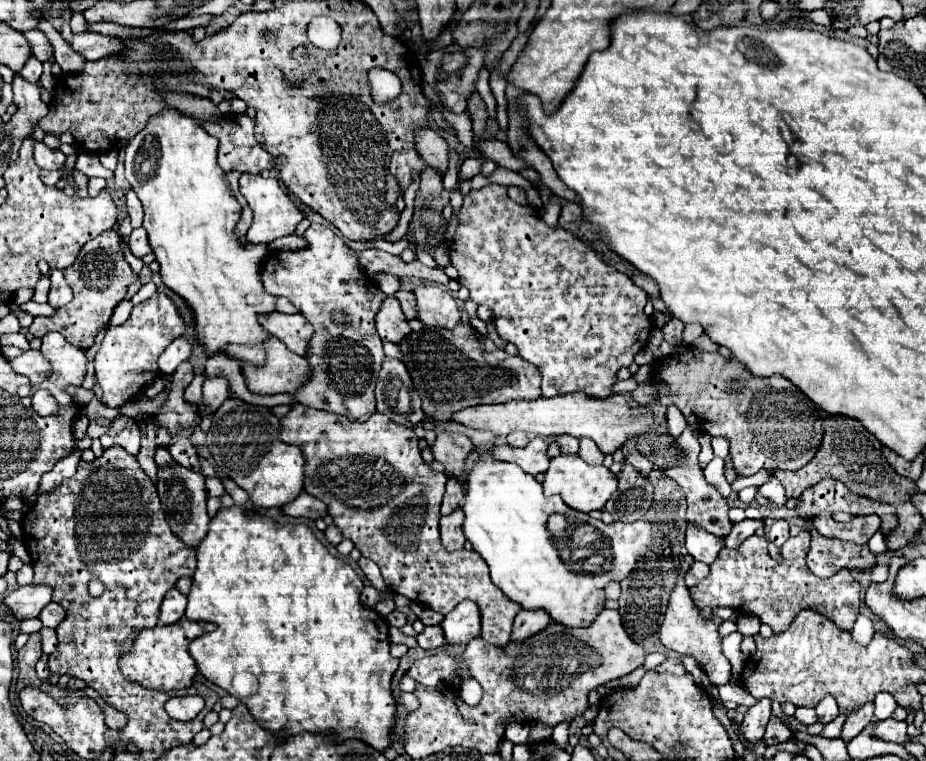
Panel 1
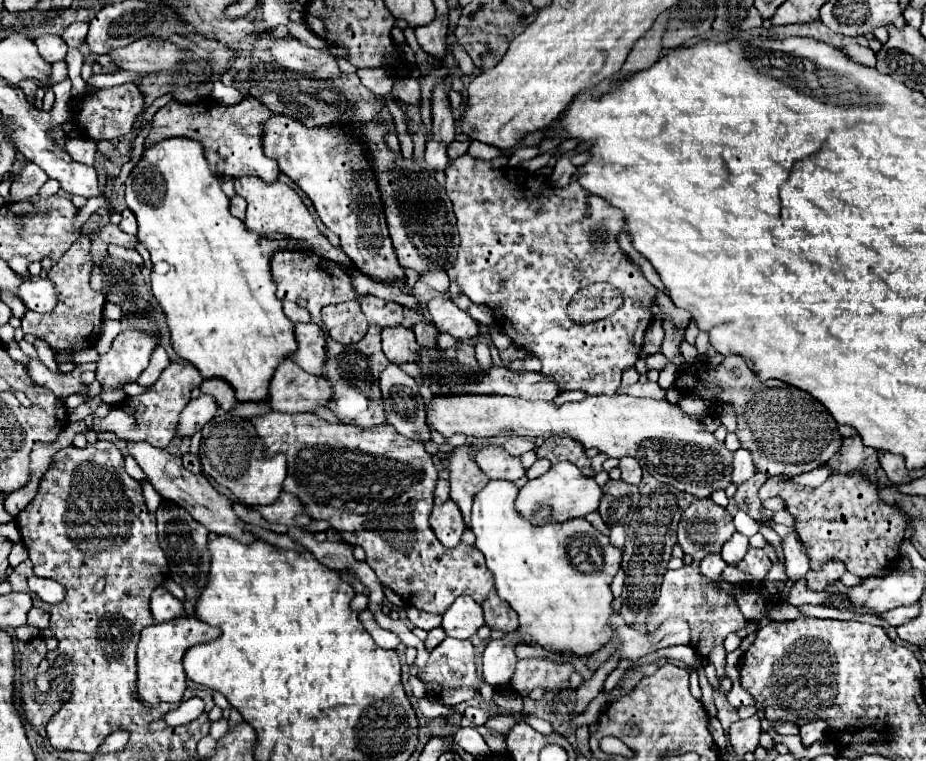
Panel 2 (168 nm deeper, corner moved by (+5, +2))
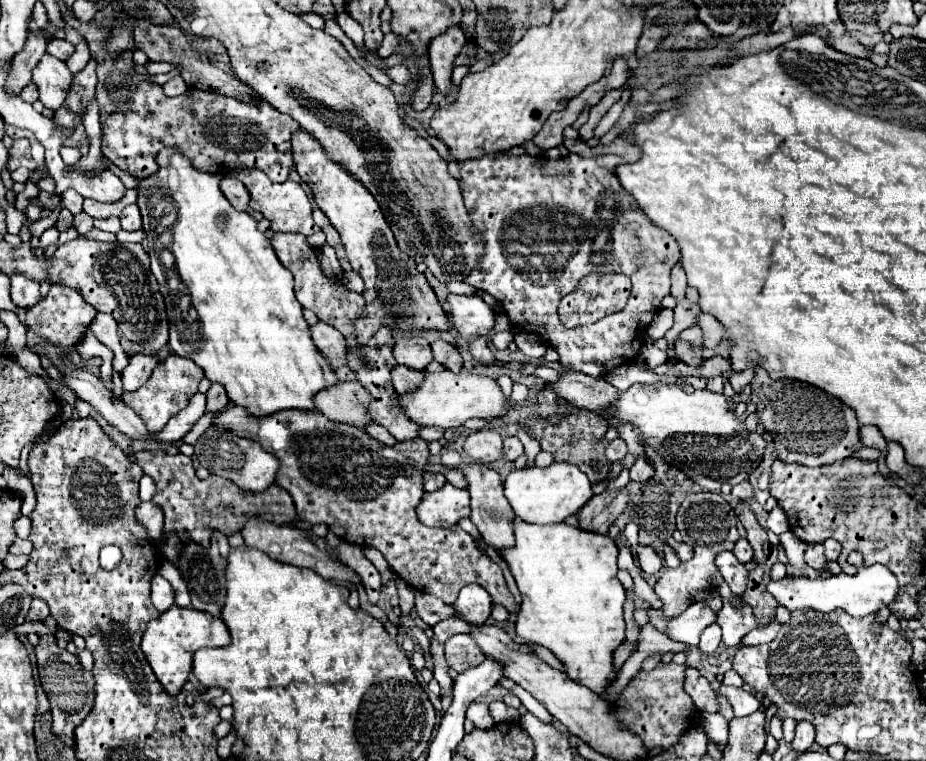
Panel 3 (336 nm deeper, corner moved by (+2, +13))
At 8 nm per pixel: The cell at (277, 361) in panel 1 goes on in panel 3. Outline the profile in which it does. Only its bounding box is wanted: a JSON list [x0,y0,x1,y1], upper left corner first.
[314,380,372,430]

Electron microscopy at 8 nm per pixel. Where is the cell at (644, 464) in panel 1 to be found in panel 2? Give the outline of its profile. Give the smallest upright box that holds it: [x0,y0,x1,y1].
[619,457,641,485]

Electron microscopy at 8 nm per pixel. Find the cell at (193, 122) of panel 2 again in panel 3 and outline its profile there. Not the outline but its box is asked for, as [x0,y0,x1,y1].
[102,72,300,182]

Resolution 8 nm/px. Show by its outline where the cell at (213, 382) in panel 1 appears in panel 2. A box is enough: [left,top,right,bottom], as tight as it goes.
[177,395,219,437]

